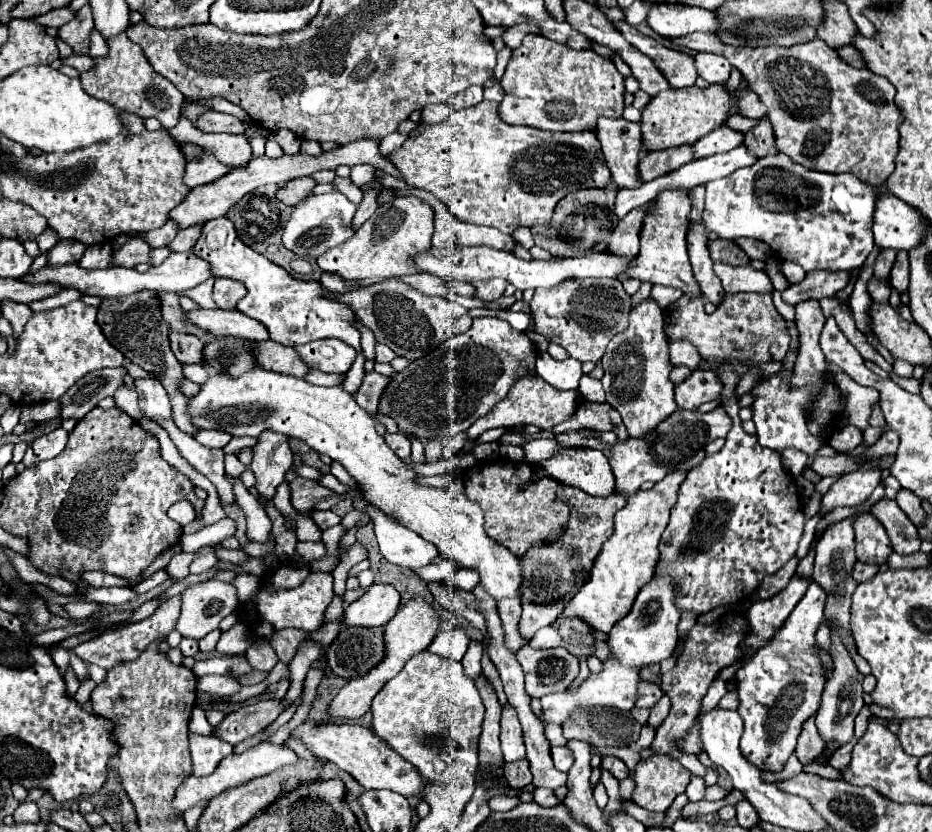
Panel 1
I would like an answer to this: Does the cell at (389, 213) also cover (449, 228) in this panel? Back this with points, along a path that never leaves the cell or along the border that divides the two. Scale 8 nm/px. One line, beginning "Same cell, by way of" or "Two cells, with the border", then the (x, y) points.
Two cells, with the border (396, 197), (416, 197), (432, 207), (434, 211), (434, 231), (431, 247)

